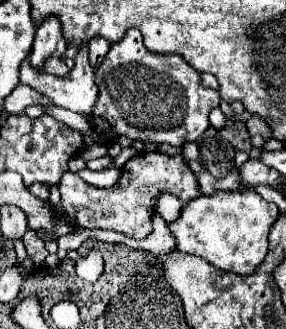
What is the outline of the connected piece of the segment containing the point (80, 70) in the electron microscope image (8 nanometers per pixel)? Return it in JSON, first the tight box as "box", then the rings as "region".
{"box":[20,42,98,116],"region":[[[84,42],[79,47],[78,53],[74,56],[74,68],[64,78],[52,76],[48,72],[36,72],[36,68],[32,68],[28,64],[28,58],[26,58],[24,64],[20,66],[20,84],[26,84],[26,86],[38,90],[40,94],[44,94],[46,98],[50,98],[60,108],[66,108],[66,110],[72,110],[72,112],[88,116],[92,112],[92,106],[96,102],[96,94],[98,94],[96,84],[94,84],[94,76],[92,76],[92,66],[88,62],[88,44]]]}

